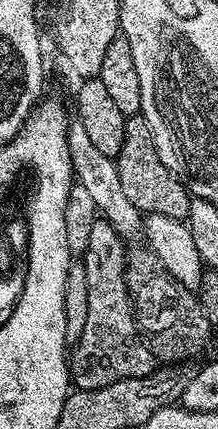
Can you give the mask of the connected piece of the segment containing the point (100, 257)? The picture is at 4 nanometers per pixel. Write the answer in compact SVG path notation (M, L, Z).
M97 218L91 227L89 246L82 255L89 291L86 324L82 338L70 352L70 376L77 389L89 392L110 386L126 378L152 375L158 361L138 331L134 319L134 297L125 281L128 248L126 242L110 226L110 222Z

